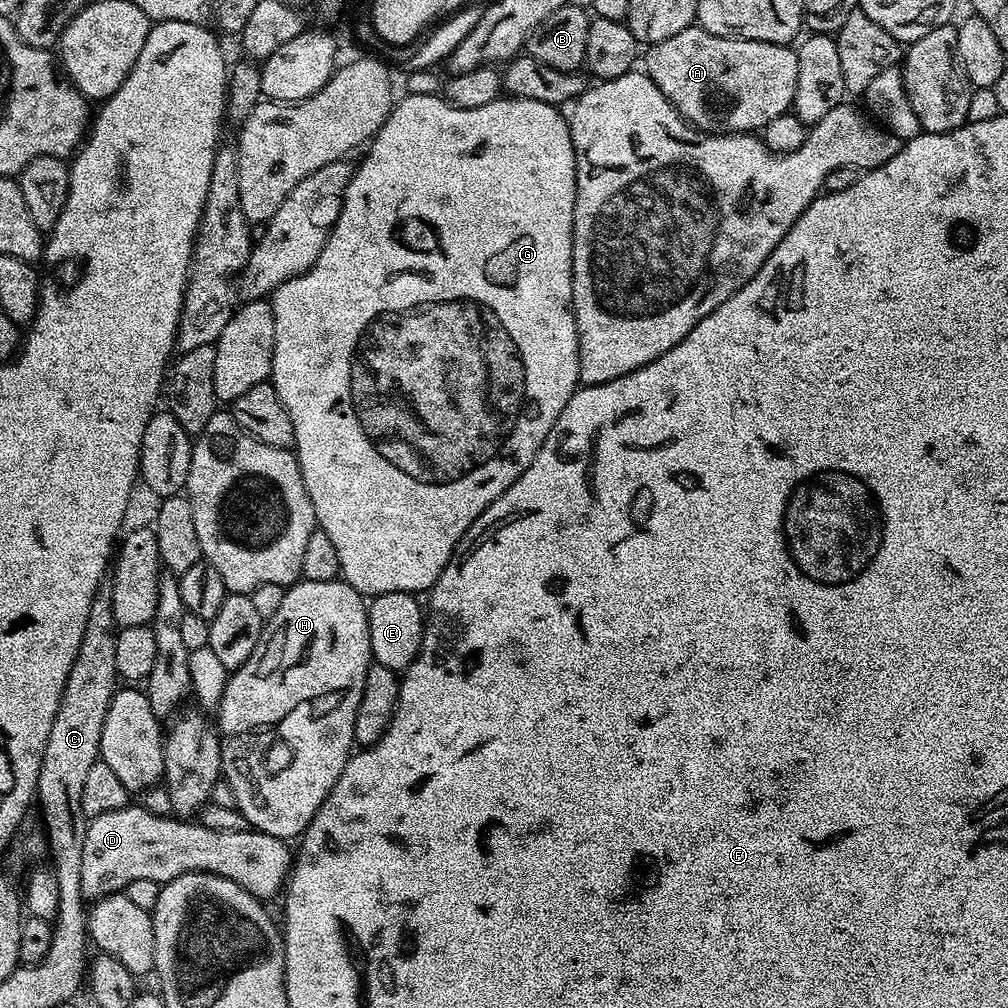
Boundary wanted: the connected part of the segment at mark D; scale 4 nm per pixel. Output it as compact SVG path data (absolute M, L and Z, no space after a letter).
M139 806L110 810L110 814L98 814L87 821L87 826L86 838L82 842L82 894L88 902L123 893L130 882L141 878L150 878L150 882L158 882L163 886L187 872L218 874L222 878L230 878L230 882L238 882L238 886L242 886L242 890L246 890L251 896L265 898L264 896L272 896L275 892L277 895L283 889L294 859L290 848L288 852L289 845L285 841L265 832L210 830L205 824L150 814Z

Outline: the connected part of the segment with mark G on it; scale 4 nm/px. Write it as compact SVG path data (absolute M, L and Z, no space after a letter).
M440 94L405 95L403 99L397 99L393 103L392 113L367 145L368 153L365 154L364 161L355 165L350 182L339 201L340 217L332 227L332 233L328 235L326 246L314 262L314 266L309 272L303 272L301 276L295 276L285 284L279 284L270 296L274 314L274 358L270 382L275 386L278 398L282 398L282 406L286 406L290 414L290 422L294 422L296 460L300 463L300 473L304 479L306 494L310 494L310 502L314 506L319 531L324 532L326 538L330 538L330 543L334 545L334 551L337 552L340 563L340 576L344 583L349 584L355 592L359 592L365 598L391 592L427 593L432 583L439 578L442 570L450 562L452 552L466 534L466 530L470 530L475 520L527 470L530 462L534 462L542 442L546 442L546 434L550 434L554 422L558 422L558 414L562 414L566 402L570 402L570 398L576 393L580 384L578 334L576 319L572 313L572 219L576 205L576 151L572 145L568 120L560 117L559 107L533 100L497 98L486 106L459 108Z

